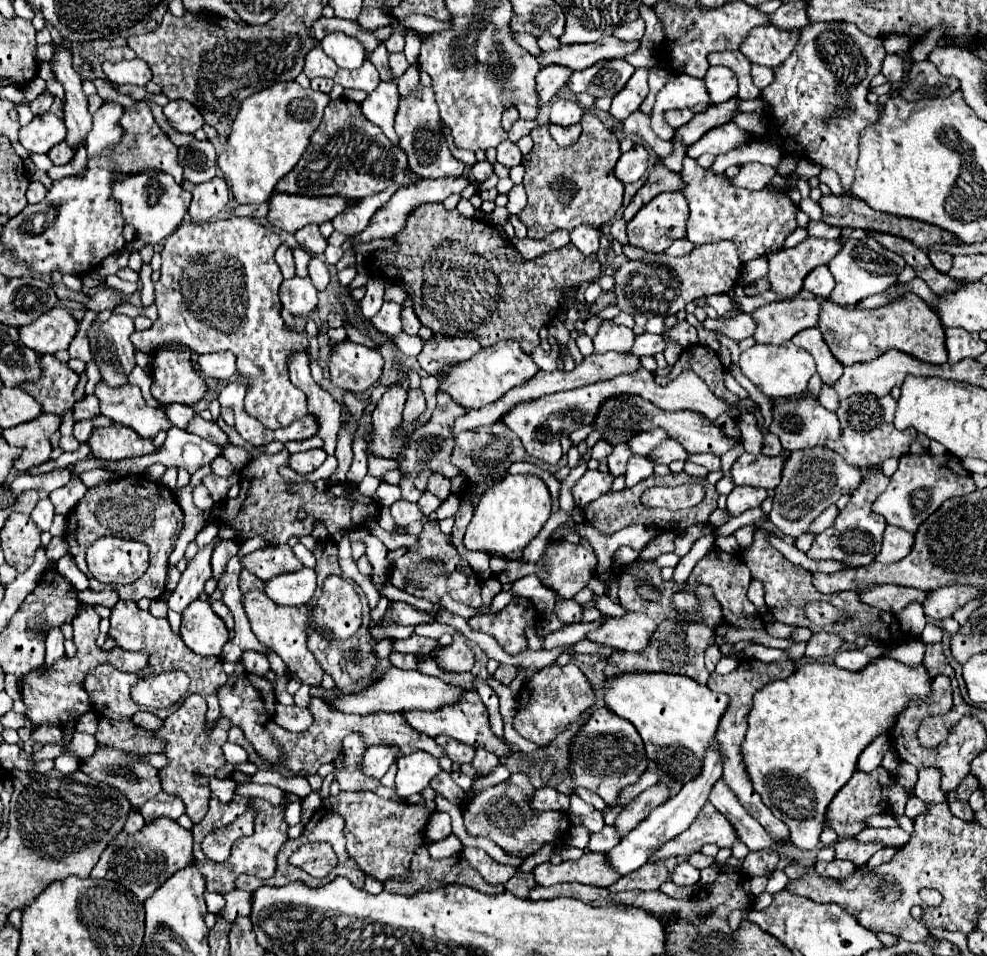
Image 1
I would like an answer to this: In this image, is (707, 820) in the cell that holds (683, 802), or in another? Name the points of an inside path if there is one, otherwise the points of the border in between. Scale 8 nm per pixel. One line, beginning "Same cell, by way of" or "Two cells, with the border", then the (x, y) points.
Two cells, with the border (688, 824), (694, 822), (694, 819), (698, 816), (698, 813), (701, 812), (702, 807), (704, 807), (704, 805), (708, 802)

